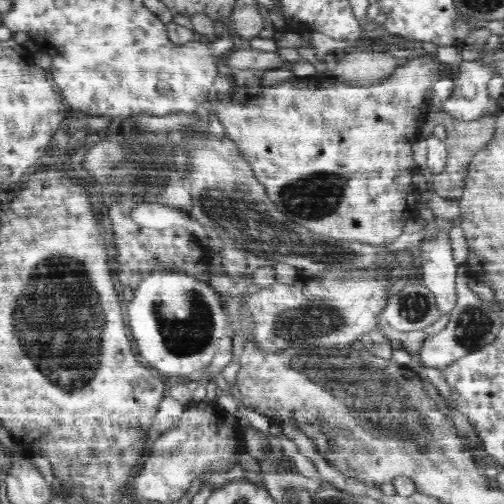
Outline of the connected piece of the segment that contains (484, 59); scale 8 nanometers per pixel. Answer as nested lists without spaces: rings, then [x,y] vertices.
[[[492,33],[480,48],[481,54],[476,61],[462,61],[459,64],[460,74],[454,78],[454,94],[442,104],[446,113],[459,121],[476,120],[486,115],[490,102],[486,84],[496,76],[488,57],[488,49],[493,51],[501,46],[500,36]]]

